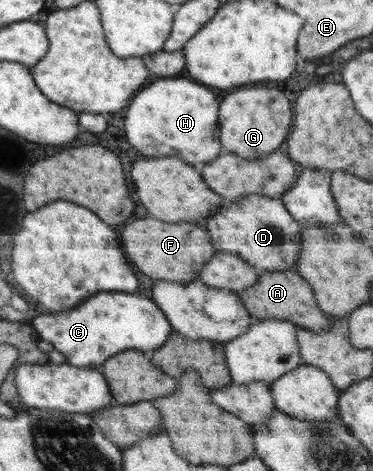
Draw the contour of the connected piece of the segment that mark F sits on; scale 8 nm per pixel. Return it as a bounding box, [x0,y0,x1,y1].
[122,218,216,285]

